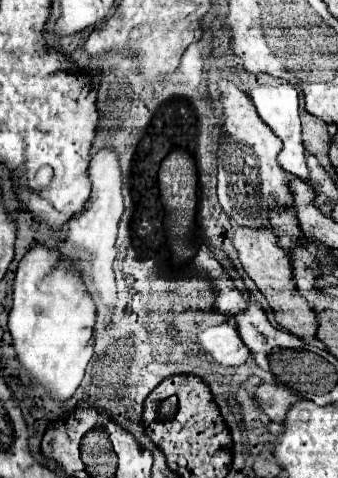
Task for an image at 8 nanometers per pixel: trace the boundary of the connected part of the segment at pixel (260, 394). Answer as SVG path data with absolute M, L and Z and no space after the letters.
M261 384L257 388L257 402L261 404L263 412L269 416L271 422L283 424L287 410L291 408L291 404L295 404L299 400L299 396L295 392L291 392L285 386L271 386L271 384Z

